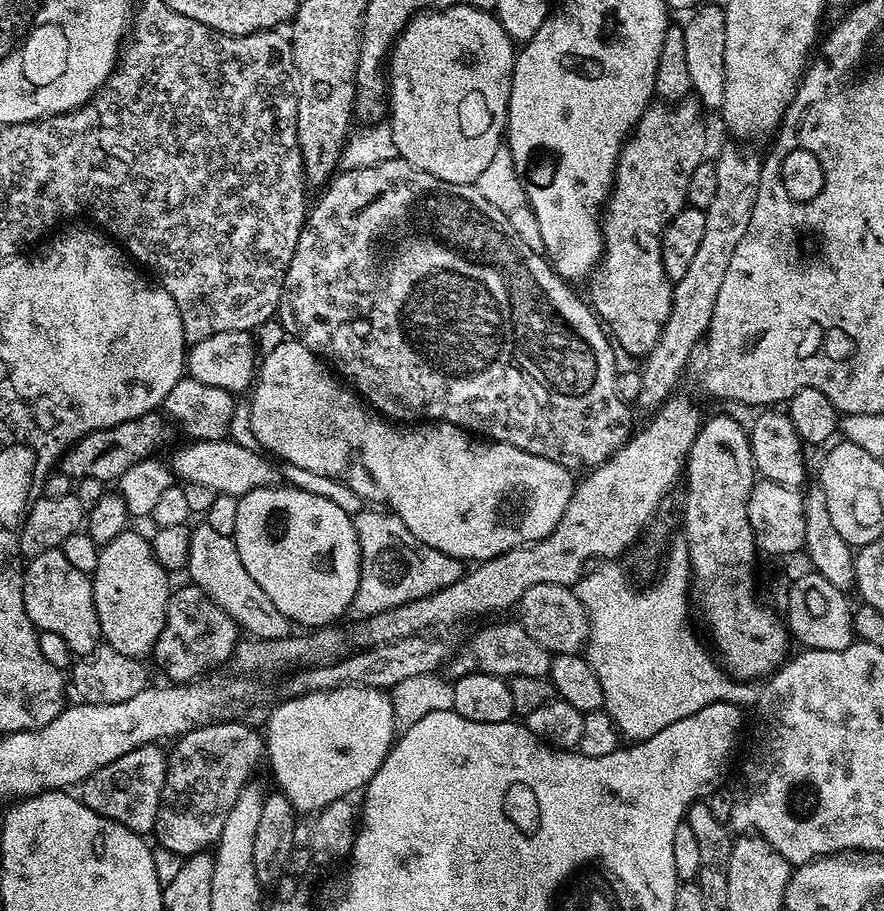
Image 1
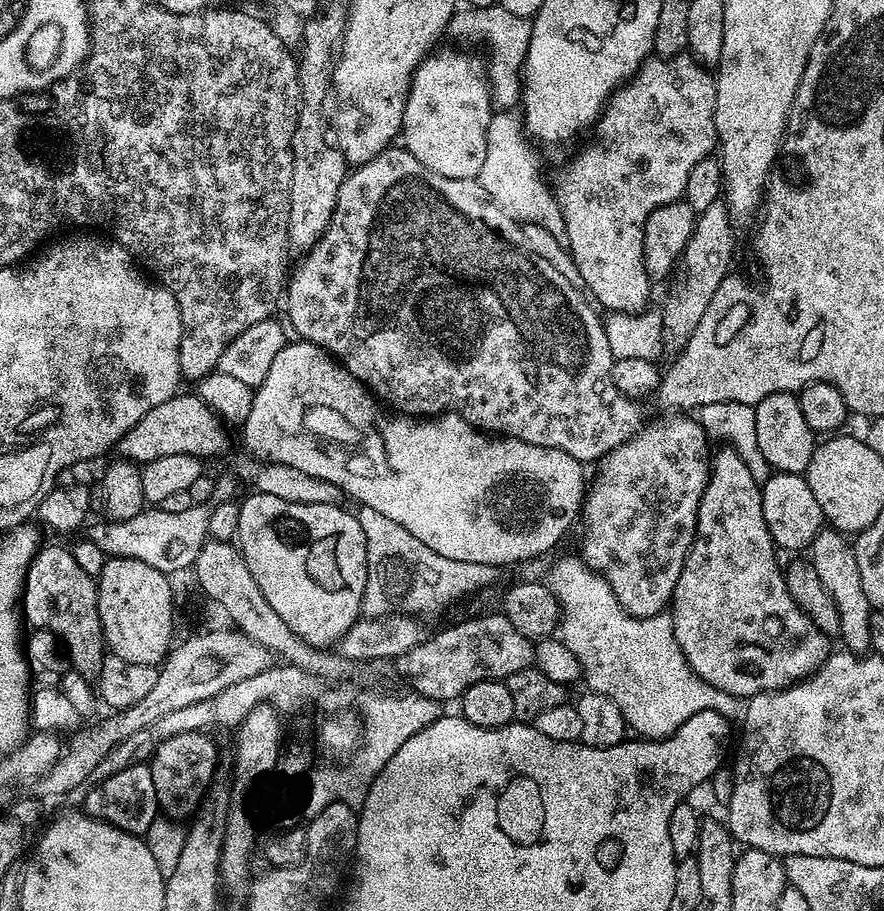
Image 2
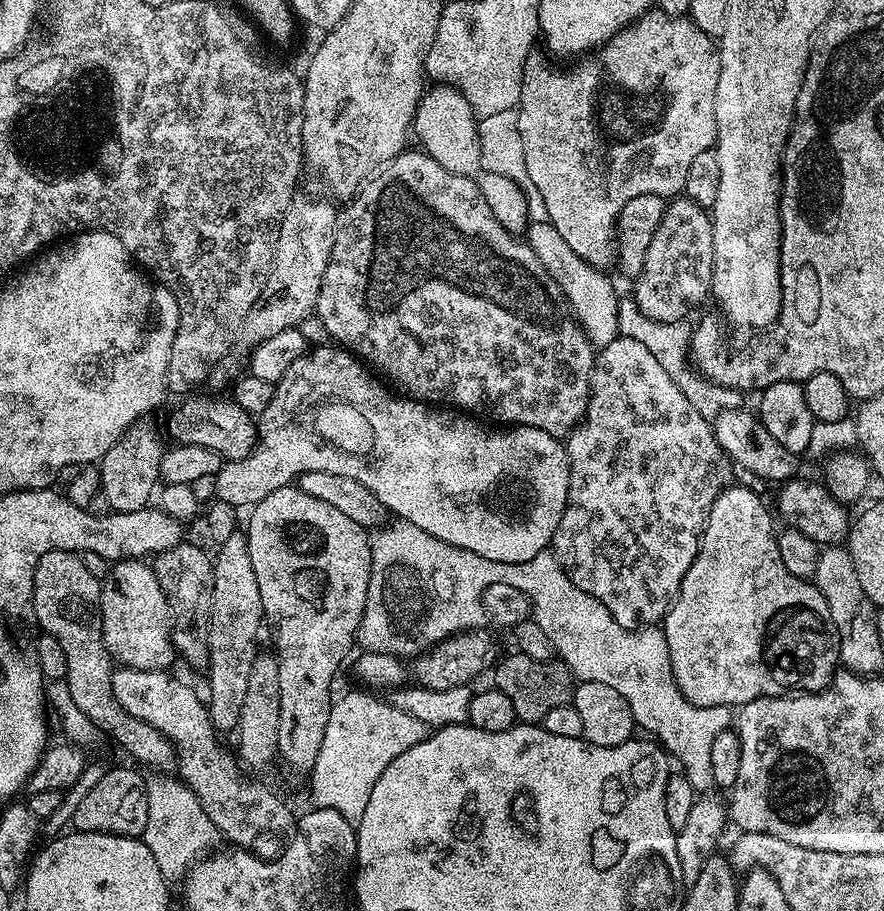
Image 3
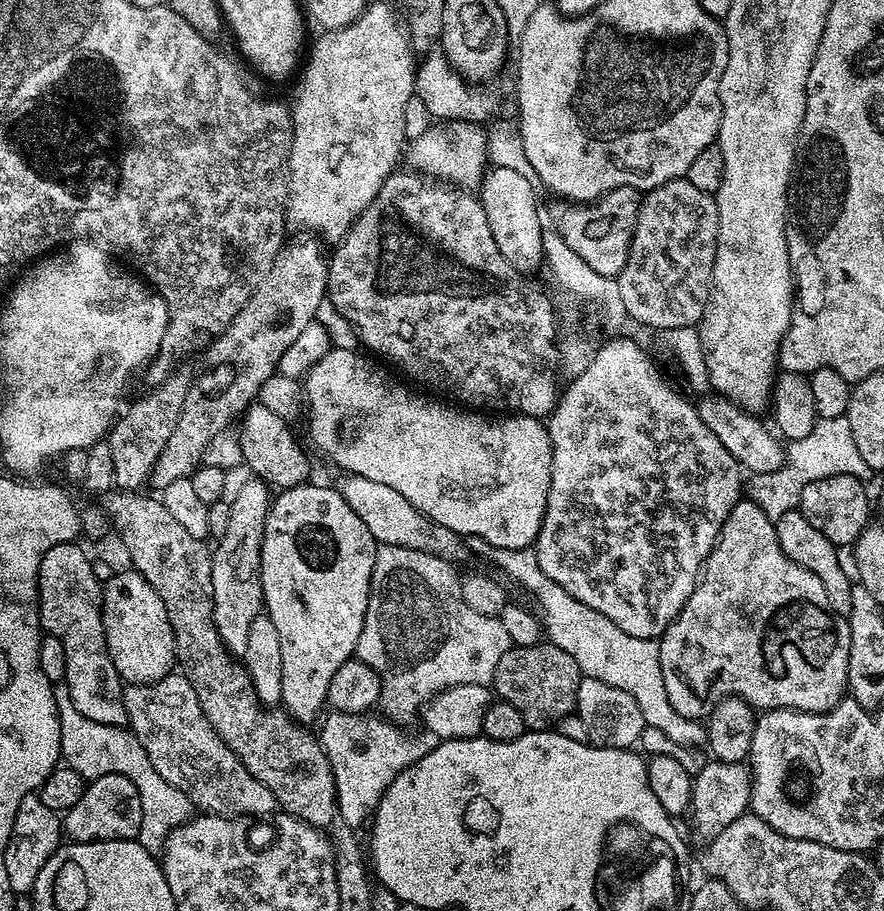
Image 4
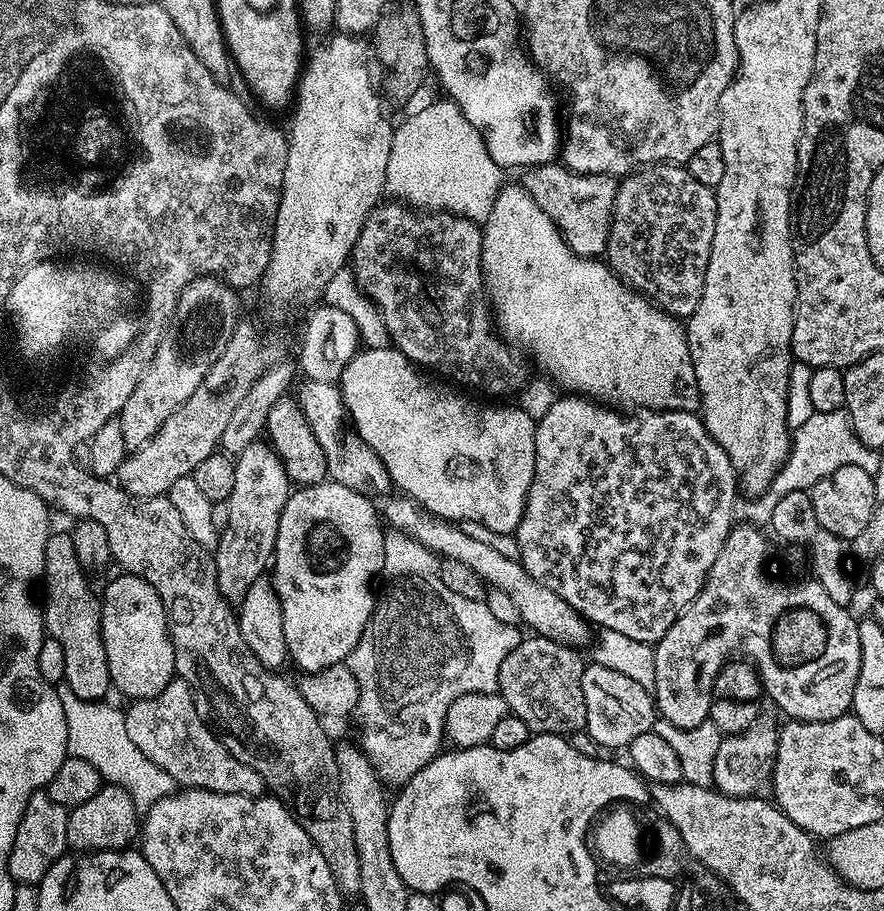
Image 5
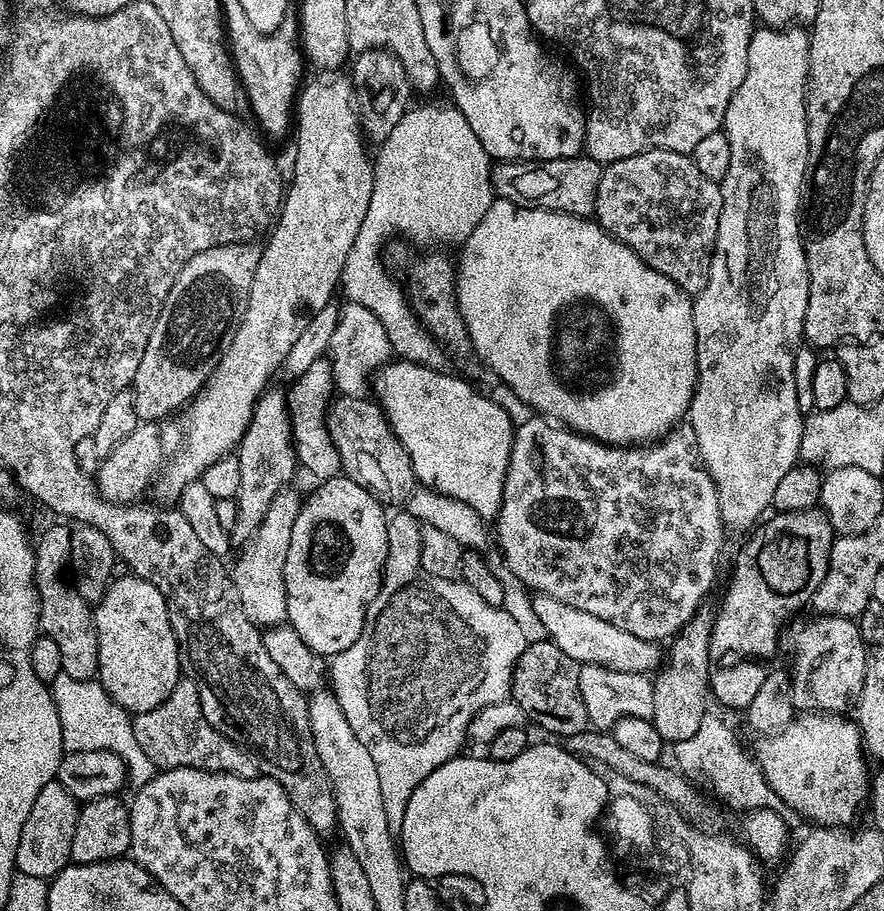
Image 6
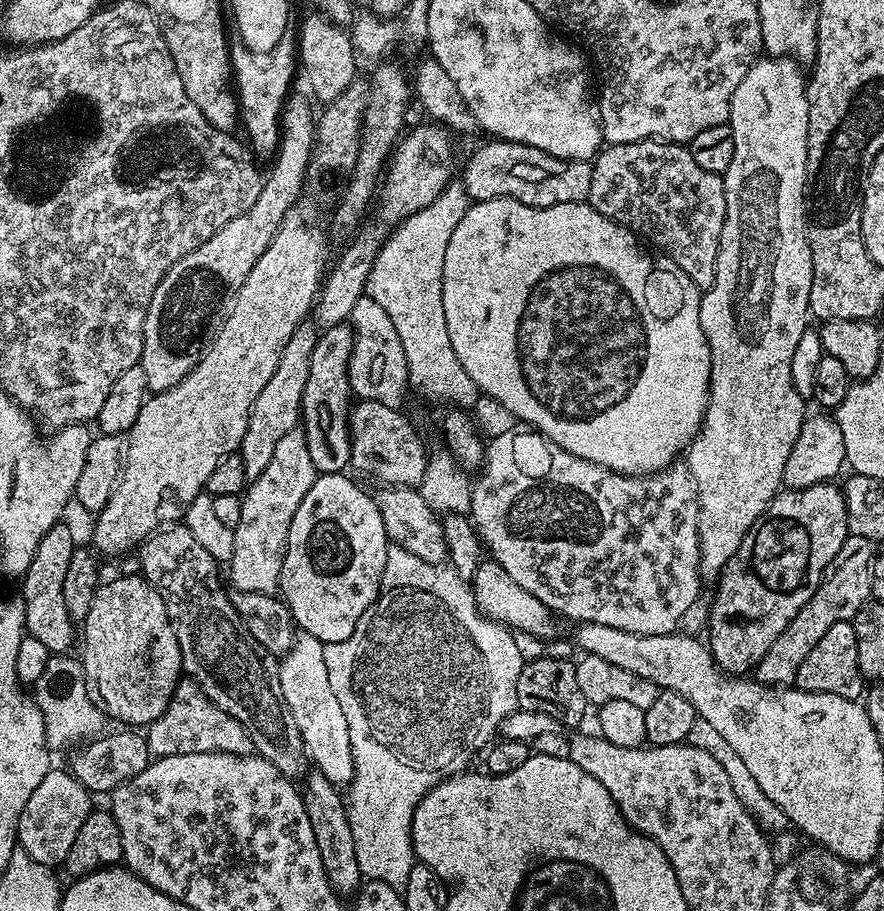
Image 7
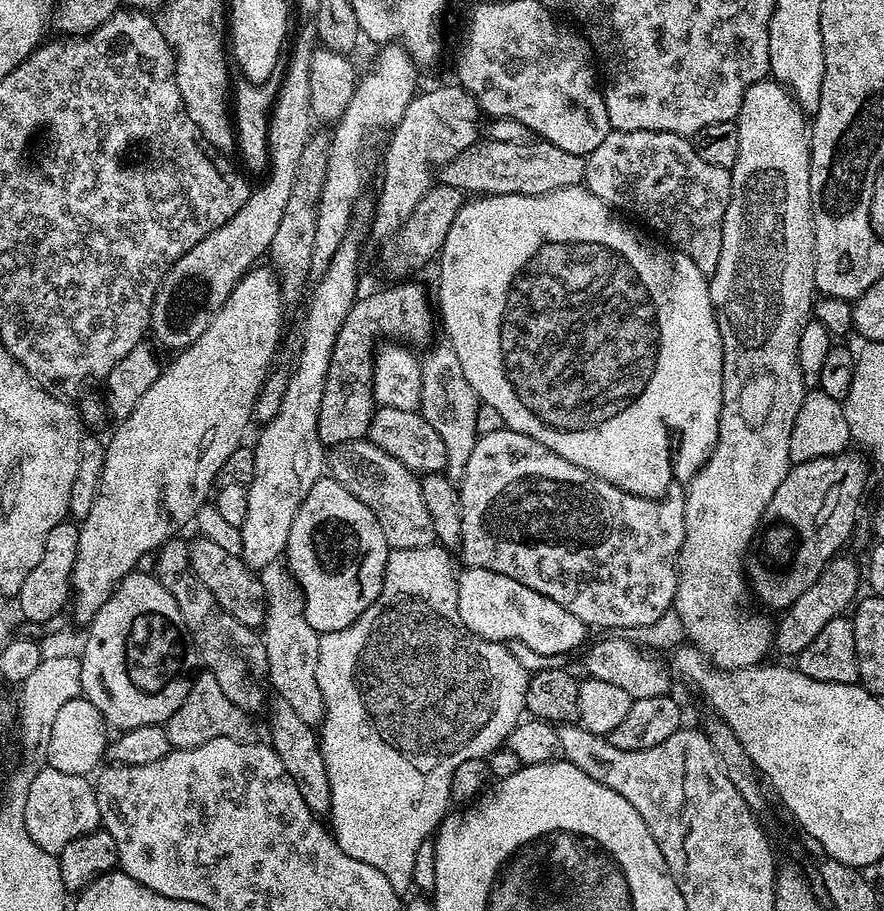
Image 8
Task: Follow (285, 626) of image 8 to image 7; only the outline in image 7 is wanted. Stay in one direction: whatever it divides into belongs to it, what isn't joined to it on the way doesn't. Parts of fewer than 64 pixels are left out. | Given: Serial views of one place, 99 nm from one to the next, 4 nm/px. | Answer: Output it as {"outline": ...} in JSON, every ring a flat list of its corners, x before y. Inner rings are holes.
{"outline":[[297,635,290,651,284,653,279,661,282,698,286,698,286,706,290,706,294,722,298,722,307,755,316,762,317,771,330,778,332,784,344,786,352,779,354,758,346,714,342,714,342,706,338,706,338,697,334,695,326,674,324,646,318,638]]}

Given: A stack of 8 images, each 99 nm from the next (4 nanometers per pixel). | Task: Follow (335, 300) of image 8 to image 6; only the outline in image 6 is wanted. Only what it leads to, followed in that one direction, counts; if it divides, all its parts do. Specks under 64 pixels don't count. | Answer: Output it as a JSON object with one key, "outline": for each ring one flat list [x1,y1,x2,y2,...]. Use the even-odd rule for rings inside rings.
{"outline":[[285,487,284,491,270,502,270,510,266,510,266,518,258,526,258,530,243,545,240,557,236,560,236,569,231,569,232,585,238,590,238,602,242,602,242,610,246,618,257,626,271,626,285,623,288,619,286,606,286,586,284,571,286,570,286,550,290,550,290,534,294,531,294,518,298,518,302,496]]}

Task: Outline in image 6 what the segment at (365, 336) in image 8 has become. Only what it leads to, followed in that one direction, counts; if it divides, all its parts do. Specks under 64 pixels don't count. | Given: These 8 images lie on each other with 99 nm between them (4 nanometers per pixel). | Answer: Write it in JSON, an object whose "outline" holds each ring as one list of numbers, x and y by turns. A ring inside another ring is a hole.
{"outline":[[321,358,307,367,306,372,299,378,291,381,292,389,287,389,288,413,290,414,290,426,292,427,292,445,296,448,296,458,301,469,304,468,312,476,317,476,317,481,329,480,331,476,341,475,342,469,338,450,330,436,328,429,328,406,334,399,334,385,332,382,332,362,327,358]]}

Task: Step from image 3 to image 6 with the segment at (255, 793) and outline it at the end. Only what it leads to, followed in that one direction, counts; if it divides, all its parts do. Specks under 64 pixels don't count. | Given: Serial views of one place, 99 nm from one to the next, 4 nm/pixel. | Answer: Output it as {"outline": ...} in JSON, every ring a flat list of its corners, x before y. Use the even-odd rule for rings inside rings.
{"outline":[[181,678,174,686,174,690,170,690,170,698,166,698,166,702,162,702,154,710,135,713,131,717,131,721,134,737,137,738,142,754,146,754,146,758,150,758,150,762,154,762,157,769,160,770,166,768,197,768,198,770,234,774,238,778,254,778,261,775,261,761,249,749,230,739,229,736,222,735,205,718,204,711,200,705,201,695,201,685,191,678]]}

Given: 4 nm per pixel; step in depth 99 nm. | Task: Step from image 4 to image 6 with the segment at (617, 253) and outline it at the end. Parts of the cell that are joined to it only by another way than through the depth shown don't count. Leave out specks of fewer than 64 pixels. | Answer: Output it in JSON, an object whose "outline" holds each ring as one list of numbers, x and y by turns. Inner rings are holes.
{"outline":[[587,154,561,160,502,160,491,167,492,191,501,200,513,200,515,204,548,208,552,212,568,212,585,218,596,211,602,166]]}

